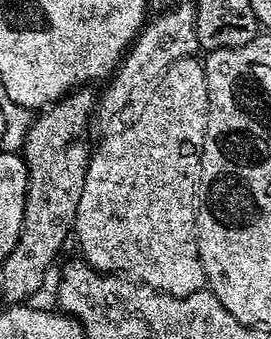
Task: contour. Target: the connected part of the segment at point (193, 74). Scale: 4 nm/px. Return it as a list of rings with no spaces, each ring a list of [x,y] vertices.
[[[189,56],[168,66],[150,94],[142,113],[127,128],[93,149],[72,232],[76,240],[78,236],[81,259],[98,271],[129,276],[169,296],[187,296],[204,288],[198,253],[198,202],[210,99],[203,61]]]

